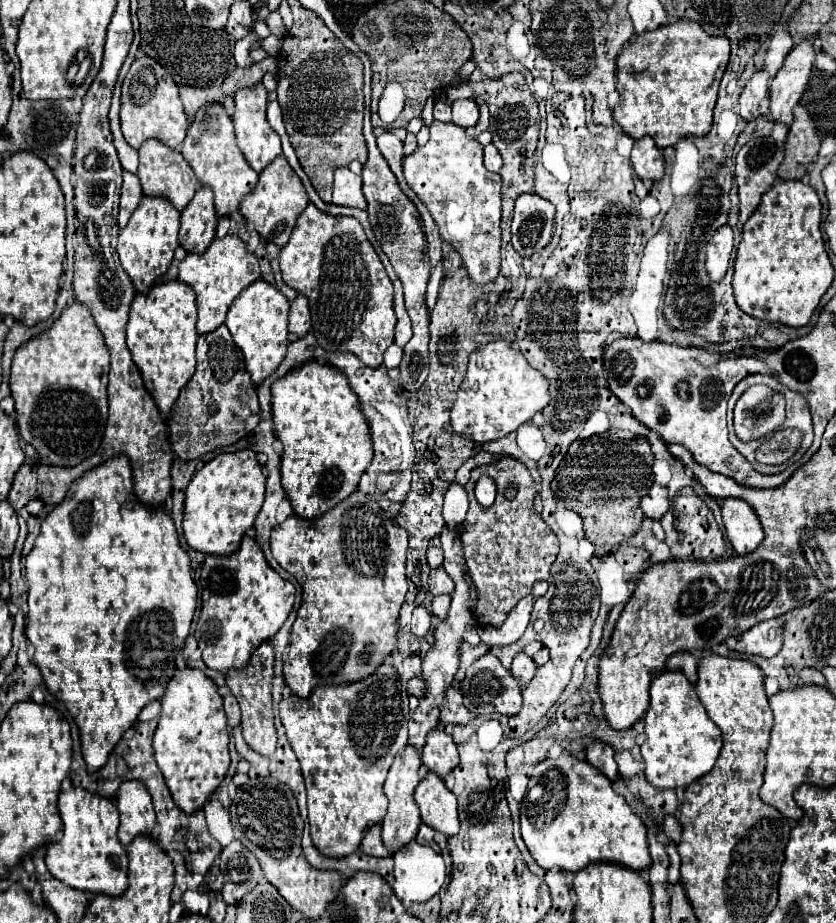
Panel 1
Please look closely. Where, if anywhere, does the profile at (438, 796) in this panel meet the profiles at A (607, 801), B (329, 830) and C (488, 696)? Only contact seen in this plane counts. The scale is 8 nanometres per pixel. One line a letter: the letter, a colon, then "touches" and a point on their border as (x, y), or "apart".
A: apart
B: apart
C: apart

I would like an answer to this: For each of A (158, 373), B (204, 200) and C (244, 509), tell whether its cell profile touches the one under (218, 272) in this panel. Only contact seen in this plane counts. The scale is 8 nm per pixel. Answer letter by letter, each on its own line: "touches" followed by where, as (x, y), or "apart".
A: touches (195, 304)
B: touches (204, 251)
C: apart

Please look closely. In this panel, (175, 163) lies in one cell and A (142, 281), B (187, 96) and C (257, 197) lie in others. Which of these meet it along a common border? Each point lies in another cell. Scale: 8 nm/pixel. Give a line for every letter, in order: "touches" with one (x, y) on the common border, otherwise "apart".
A: touches (164, 198)
B: apart
C: apart

